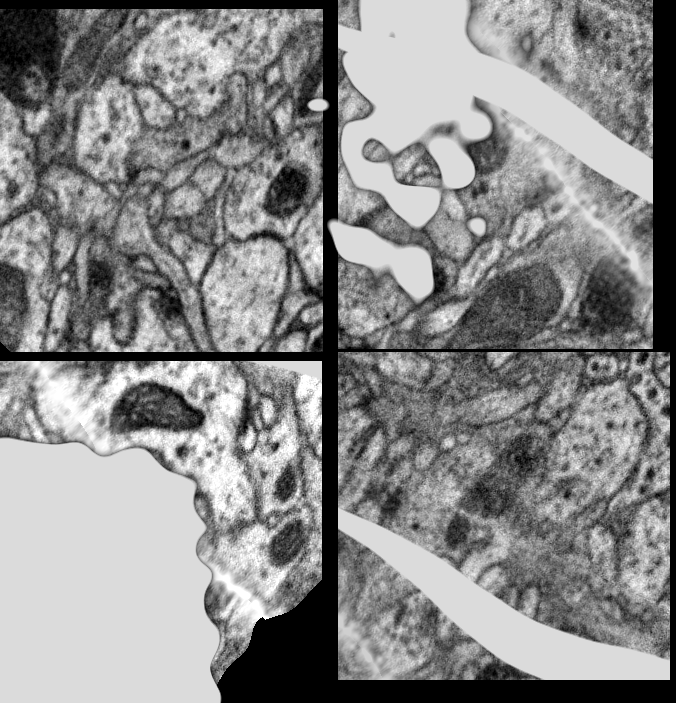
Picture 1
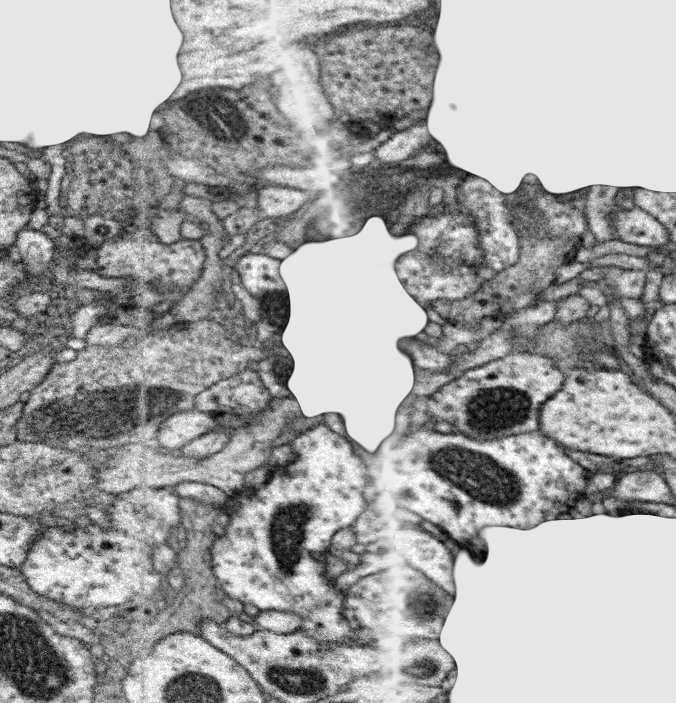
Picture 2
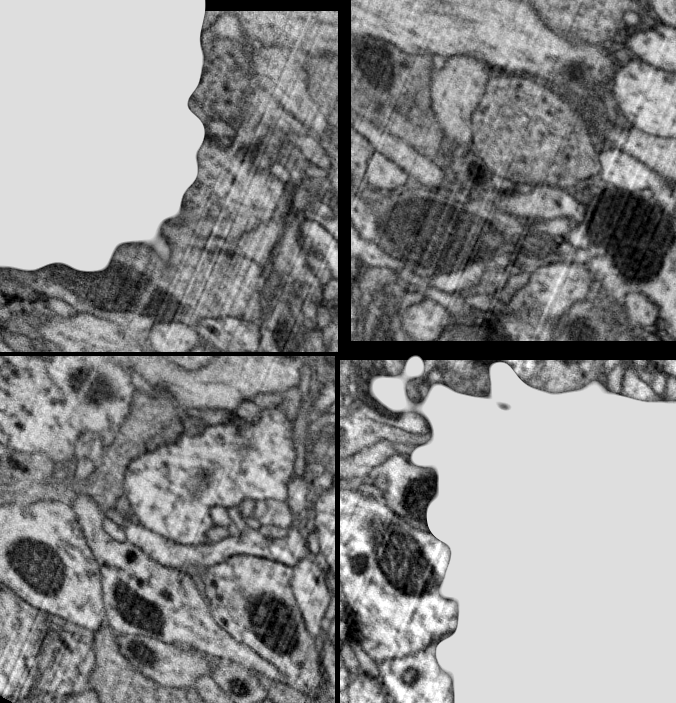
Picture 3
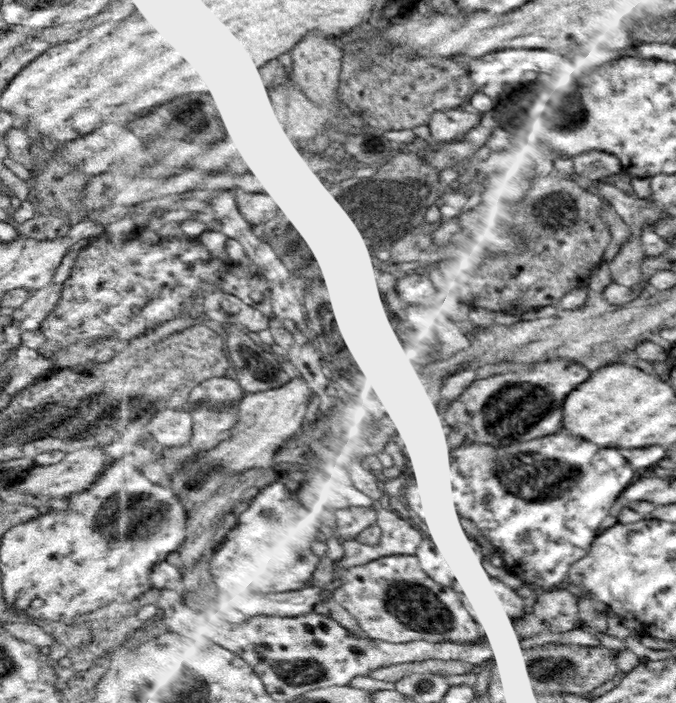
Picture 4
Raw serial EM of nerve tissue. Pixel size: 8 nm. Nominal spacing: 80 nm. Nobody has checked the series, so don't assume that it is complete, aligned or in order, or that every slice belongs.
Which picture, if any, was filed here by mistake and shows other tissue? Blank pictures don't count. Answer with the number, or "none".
none

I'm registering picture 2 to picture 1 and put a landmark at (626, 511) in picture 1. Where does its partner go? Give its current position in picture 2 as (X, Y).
(71, 535)

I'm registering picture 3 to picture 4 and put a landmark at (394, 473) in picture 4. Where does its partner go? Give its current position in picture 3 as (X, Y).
(328, 493)

